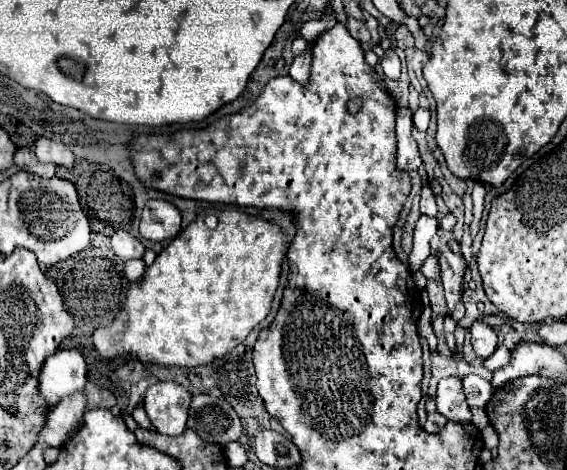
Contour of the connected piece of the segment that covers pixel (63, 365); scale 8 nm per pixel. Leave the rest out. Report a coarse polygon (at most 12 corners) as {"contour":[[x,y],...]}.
{"contour":[[75,349],[51,355],[39,393],[57,403],[87,381],[87,363]]}

